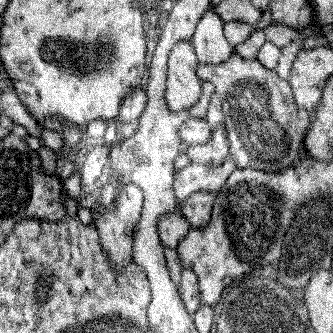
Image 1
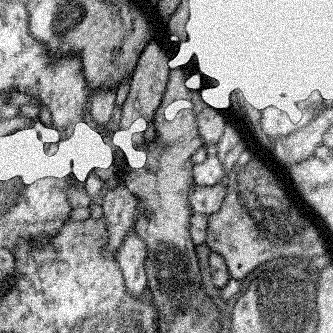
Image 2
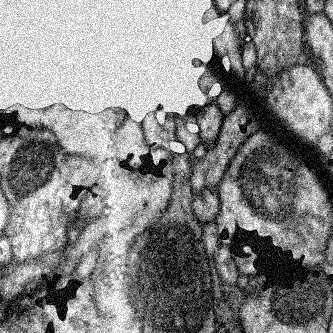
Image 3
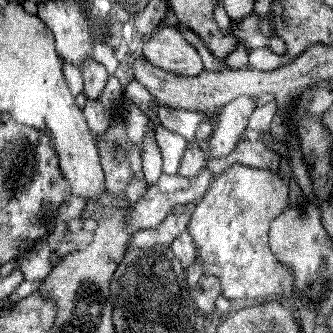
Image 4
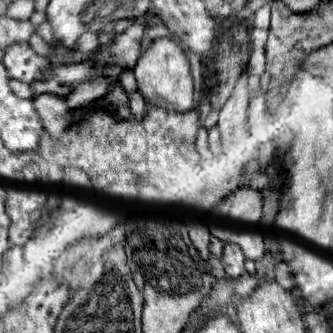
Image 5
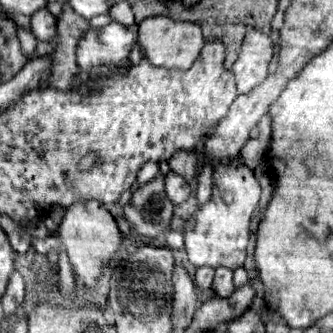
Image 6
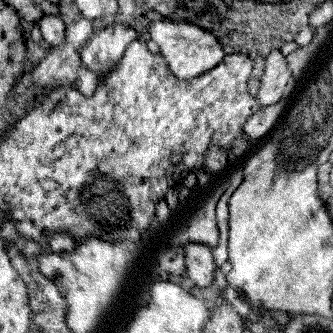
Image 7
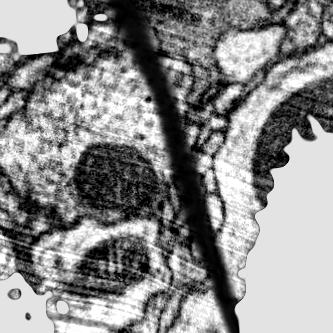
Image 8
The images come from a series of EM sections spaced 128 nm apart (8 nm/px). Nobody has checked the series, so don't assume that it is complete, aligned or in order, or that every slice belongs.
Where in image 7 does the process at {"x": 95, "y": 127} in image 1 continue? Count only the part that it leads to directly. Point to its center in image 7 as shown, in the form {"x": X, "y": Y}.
{"x": 23, "y": 6}

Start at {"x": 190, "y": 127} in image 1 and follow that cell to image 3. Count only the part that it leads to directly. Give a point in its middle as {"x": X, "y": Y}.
{"x": 209, "y": 119}

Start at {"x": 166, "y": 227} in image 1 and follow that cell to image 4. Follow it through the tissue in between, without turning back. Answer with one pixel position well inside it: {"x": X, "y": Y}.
{"x": 195, "y": 273}

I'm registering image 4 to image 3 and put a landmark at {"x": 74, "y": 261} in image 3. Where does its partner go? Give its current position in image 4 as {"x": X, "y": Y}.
{"x": 48, "y": 265}

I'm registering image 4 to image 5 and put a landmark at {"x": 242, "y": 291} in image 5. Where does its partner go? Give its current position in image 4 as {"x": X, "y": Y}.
{"x": 218, "y": 326}

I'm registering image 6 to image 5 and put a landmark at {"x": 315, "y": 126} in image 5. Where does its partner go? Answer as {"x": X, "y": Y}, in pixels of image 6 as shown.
{"x": 315, "y": 124}

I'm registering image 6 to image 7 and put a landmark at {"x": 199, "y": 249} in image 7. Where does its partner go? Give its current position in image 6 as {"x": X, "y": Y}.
{"x": 224, "y": 266}

